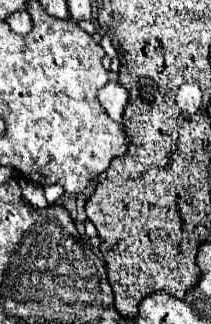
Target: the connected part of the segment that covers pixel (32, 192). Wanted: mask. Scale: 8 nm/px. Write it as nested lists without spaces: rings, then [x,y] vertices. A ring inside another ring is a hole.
[[[20,178],[18,182],[20,182],[20,186],[22,186],[24,198],[26,198],[32,206],[36,206],[36,208],[46,208],[46,206],[48,206],[48,202],[46,202],[46,198],[44,198],[42,186],[38,186],[38,184],[34,184],[32,180],[26,180],[26,178]]]

